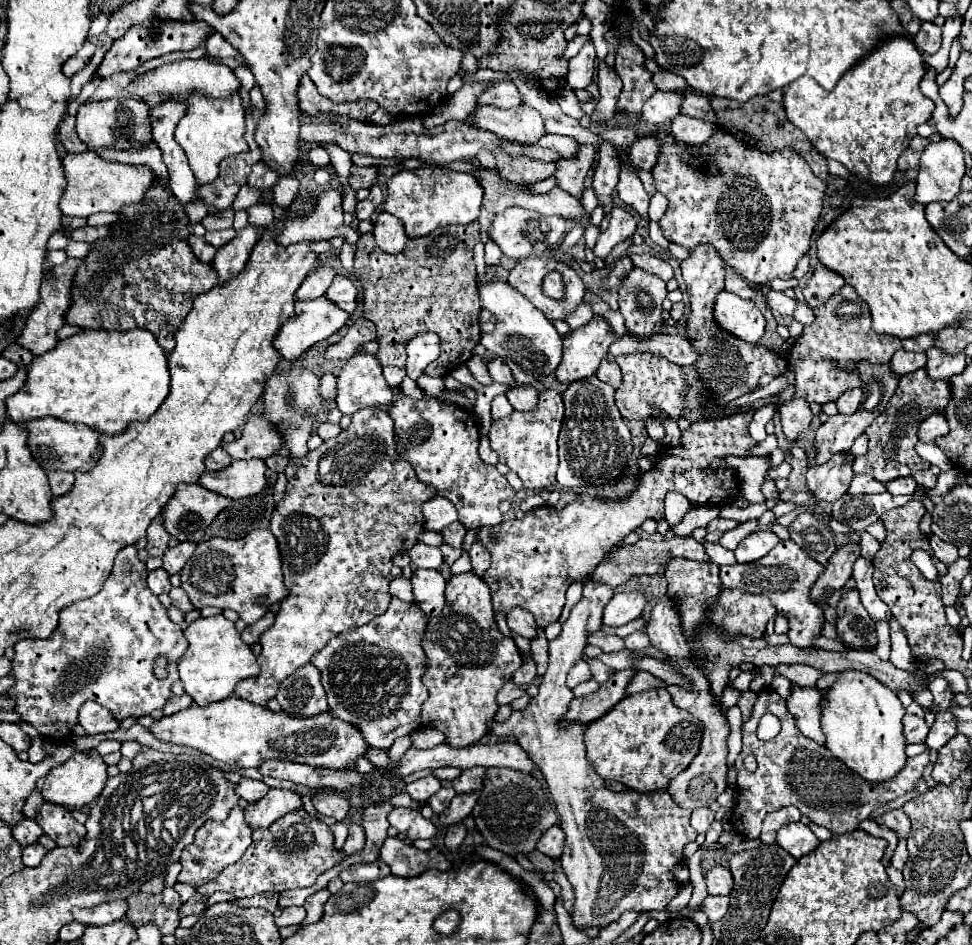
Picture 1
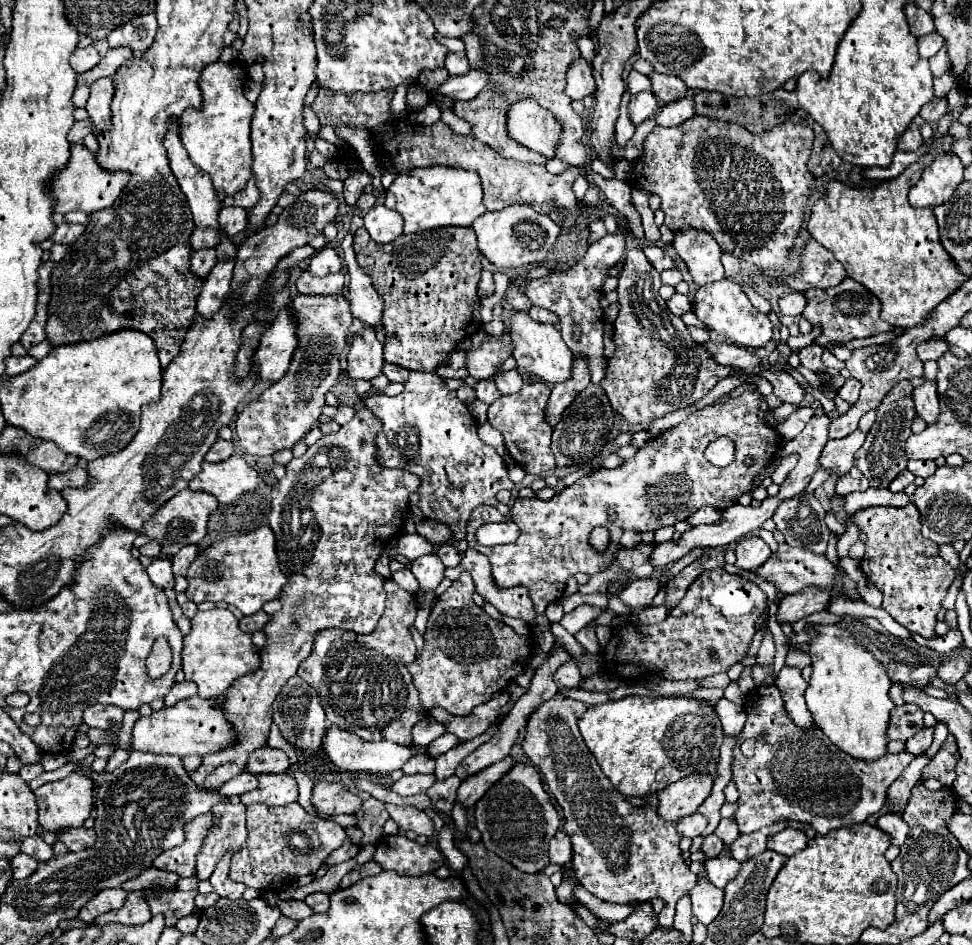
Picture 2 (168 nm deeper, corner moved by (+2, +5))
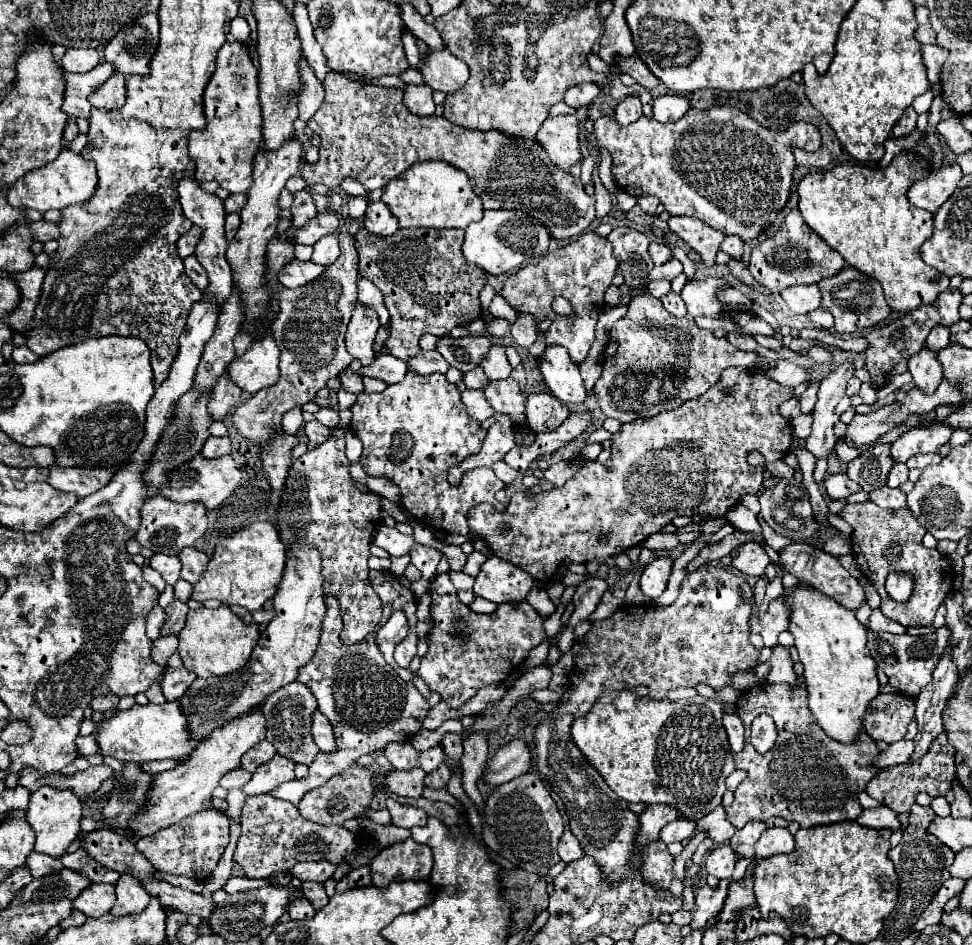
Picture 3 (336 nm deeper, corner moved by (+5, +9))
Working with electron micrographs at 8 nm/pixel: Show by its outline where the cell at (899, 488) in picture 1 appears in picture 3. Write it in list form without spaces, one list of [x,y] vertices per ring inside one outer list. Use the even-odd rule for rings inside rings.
[[[894,464],[894,468],[888,474],[888,486],[898,488],[906,480],[908,480],[908,466],[906,464]]]

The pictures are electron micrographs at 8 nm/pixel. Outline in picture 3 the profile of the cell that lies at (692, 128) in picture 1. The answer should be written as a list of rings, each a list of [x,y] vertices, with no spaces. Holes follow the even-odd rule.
[[[664,94],[652,100],[652,114],[658,122],[676,122],[690,110],[688,98],[680,94]]]

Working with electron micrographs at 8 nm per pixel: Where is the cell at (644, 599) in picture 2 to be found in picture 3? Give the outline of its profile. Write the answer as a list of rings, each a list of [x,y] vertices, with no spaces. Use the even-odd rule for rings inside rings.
[[[662,554],[656,560],[652,560],[652,564],[648,564],[648,568],[644,568],[642,578],[640,578],[640,588],[642,588],[644,596],[656,600],[666,590],[674,560],[676,558],[672,558],[668,554]]]

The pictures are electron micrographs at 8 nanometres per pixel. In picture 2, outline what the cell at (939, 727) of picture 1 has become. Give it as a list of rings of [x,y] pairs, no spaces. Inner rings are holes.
[[[923,726],[911,740],[907,740],[907,752],[911,752],[911,754],[915,754],[915,756],[921,756],[929,746],[931,746],[931,742],[933,742],[933,732],[935,732],[935,728],[931,726],[931,728],[927,728],[927,726]]]

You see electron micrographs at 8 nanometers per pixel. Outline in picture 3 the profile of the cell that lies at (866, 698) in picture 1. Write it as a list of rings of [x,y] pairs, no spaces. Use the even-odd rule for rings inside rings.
[[[798,582],[798,586],[792,592],[784,592],[782,596],[790,608],[790,632],[796,640],[794,646],[800,654],[800,662],[804,664],[810,710],[816,716],[818,724],[828,732],[828,736],[840,740],[842,744],[852,744],[856,736],[864,730],[860,716],[864,716],[868,700],[872,700],[880,688],[876,678],[876,662],[870,656],[870,650],[866,648],[866,628],[856,620],[856,614],[852,610],[840,606],[830,596],[804,582]]]

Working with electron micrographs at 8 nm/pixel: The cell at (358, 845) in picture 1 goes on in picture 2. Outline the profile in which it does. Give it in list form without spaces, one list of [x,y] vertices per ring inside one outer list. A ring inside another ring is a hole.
[[[345,838],[345,842],[335,852],[331,852],[331,856],[327,858],[325,864],[333,866],[333,864],[339,864],[339,862],[347,862],[347,860],[355,858],[357,852],[359,852],[359,846],[355,842],[351,842],[349,838]]]

